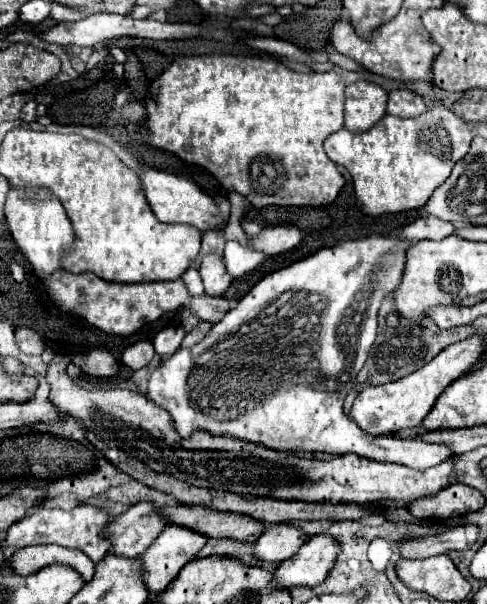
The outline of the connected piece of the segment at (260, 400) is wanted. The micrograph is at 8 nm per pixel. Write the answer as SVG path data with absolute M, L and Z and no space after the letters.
M367 236L341 242L339 246L321 248L303 260L267 274L219 324L211 326L199 344L179 348L173 356L161 362L149 378L149 400L171 414L175 430L183 438L197 428L203 428L211 434L239 436L255 444L267 444L267 448L281 452L357 454L369 460L395 462L419 470L441 464L453 456L451 448L395 436L371 436L341 410L341 404L353 388L375 342L377 310L383 298L395 292L401 284L409 246L411 242L397 236Z

